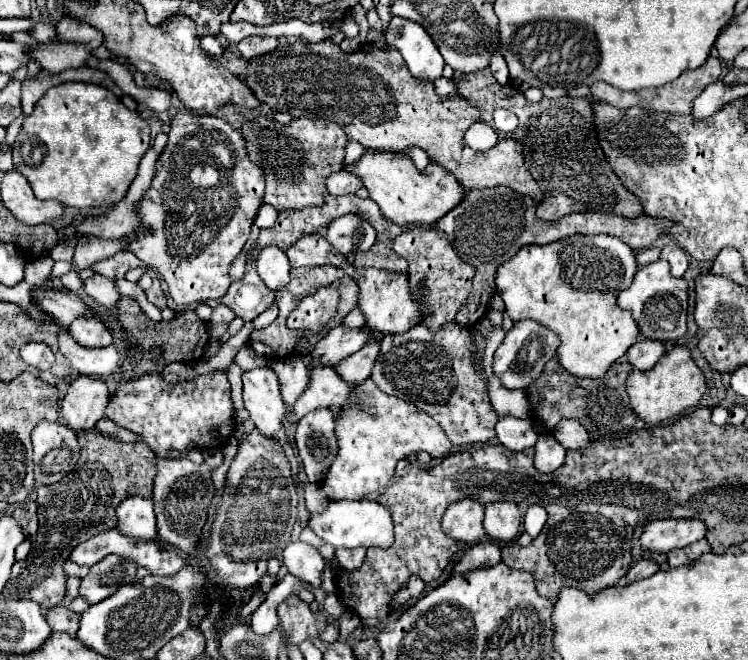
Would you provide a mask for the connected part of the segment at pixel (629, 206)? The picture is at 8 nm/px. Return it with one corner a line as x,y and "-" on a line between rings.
488,69
472,73
472,75
454,75
454,77
470,77
470,85
466,79
466,91
475,93
475,96
468,96
468,101
477,106
481,113
479,119
488,124
488,112
491,113
498,107
510,109
520,117
520,129
518,133
524,135
524,151
526,151
526,167
532,173
532,177
536,179
538,187
544,193
544,199
538,203
538,217
544,221
556,221
566,213
584,213
584,211
606,211
606,213
614,213
614,215
624,215
624,217
640,217
642,215
642,205
636,199
636,195
632,195
626,187
622,187
622,183
618,181
618,177
614,175
614,171
610,169
598,139
596,139
596,131
594,131
594,123
592,123
592,99
584,97
584,99
570,99
570,97
558,97
558,99
542,99
538,103
530,103
522,93
518,93
512,85
500,87
496,83
496,79
492,77
492,73

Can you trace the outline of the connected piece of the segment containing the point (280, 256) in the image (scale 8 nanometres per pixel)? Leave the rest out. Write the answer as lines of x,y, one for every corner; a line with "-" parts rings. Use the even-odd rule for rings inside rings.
272,245
264,247
256,259
256,267
258,267
260,279
272,291
278,291
290,281
290,265
288,265
286,253
280,251
278,247
272,247

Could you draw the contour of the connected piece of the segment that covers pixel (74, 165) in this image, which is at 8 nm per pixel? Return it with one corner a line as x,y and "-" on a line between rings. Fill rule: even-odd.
64,83
44,93
34,113
24,121
14,145
14,167
28,179
38,199
56,199
62,205
88,209
98,205
112,205
126,197
132,185
142,155
150,149
150,125
108,89
92,83

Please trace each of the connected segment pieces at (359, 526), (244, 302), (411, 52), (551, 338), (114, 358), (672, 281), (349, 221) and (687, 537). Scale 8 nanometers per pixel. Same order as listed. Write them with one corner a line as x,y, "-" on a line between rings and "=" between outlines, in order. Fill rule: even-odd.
360,499
360,501
332,501
324,513
308,513
308,525
312,531
322,537
324,541
330,541
336,549
346,547
382,547
388,549
394,543
394,525
392,515
388,507
384,507
378,501
=
236,281
230,285
230,291
220,299
220,303
228,305
244,321
254,321
274,301
274,293
268,289
266,291
262,291
262,289
264,289
262,285
256,287
256,285
244,283
244,281
=
392,17
386,31
386,43
392,43
402,53
408,71
416,79
436,81
442,77
444,59
422,25
412,23
410,19
=
532,319
516,321
494,355
494,373
500,377
506,389
526,389
542,373
544,365
556,355
558,345
560,337
542,323
536,323
=
52,319
52,323
58,325
58,349
60,349
60,353
70,361
72,369
76,369
78,373
98,377
98,379
106,379
120,365
122,355
114,345
98,347
98,349
80,347
72,339
66,325
62,325
56,319
=
658,259
644,267
638,267
634,283
620,293
618,305
628,309
640,327
640,335
646,339
664,341
668,347
686,333
686,307
688,307
688,283
670,275
668,261
=
350,213
334,219
328,225
326,239
336,251
340,251
342,255
350,255
356,251
368,251
376,241
376,231
370,223
=
662,519
648,523
640,541
644,549
668,553
672,549
692,545
704,539
704,535
706,527
700,523
700,519

